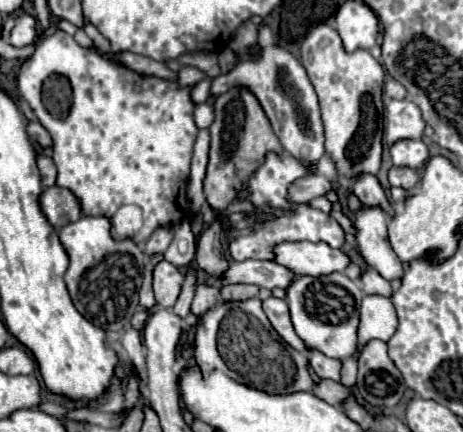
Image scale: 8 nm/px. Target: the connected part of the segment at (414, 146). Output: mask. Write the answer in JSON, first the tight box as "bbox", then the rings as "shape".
{"bbox":[390,140,428,170],"shape":[[[398,140],[390,146],[394,166],[408,166],[420,170],[428,160],[428,148],[422,140]]]}

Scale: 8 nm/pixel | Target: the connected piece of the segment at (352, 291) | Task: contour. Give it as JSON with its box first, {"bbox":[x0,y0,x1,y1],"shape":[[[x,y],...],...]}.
{"bbox":[286,272,364,360],"shape":[[[342,272],[328,276],[300,276],[294,278],[286,288],[286,302],[290,306],[290,316],[296,334],[302,342],[320,350],[322,354],[344,360],[356,352],[356,330],[360,324],[360,302],[364,292]]]}

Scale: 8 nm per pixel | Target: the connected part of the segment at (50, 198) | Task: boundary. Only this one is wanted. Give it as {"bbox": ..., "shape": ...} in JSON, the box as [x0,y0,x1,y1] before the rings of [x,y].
{"bbox":[42,186,82,228],"shape":[[[54,186],[54,188],[44,188],[42,192],[42,210],[46,212],[46,218],[54,228],[62,228],[82,216],[82,206],[80,200],[66,188]]]}

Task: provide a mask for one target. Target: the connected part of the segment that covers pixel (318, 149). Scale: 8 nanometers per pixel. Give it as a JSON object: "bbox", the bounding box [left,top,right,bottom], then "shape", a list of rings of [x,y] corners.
{"bbox":[210,24,326,168],"shape":[[[262,24],[262,28],[260,28],[258,46],[262,48],[262,56],[258,60],[240,62],[232,72],[214,78],[210,96],[224,94],[234,84],[248,86],[260,100],[282,148],[288,154],[292,154],[294,158],[310,164],[310,168],[316,168],[316,164],[318,164],[320,156],[326,152],[326,148],[324,148],[324,126],[320,120],[318,98],[308,80],[308,74],[306,74],[304,66],[288,50],[276,46],[272,30],[266,24]]]}

